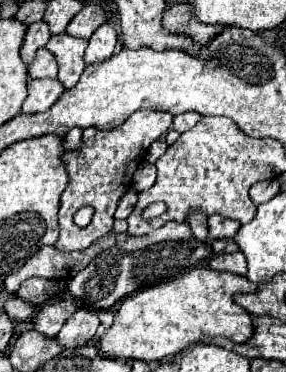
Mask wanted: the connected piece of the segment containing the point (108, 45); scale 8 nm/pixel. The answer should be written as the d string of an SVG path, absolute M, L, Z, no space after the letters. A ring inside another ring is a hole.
M111 22L101 24L95 30L95 34L89 38L89 44L85 50L85 64L93 64L93 62L111 58L111 54L115 52L115 44L117 44L117 32L113 30Z

